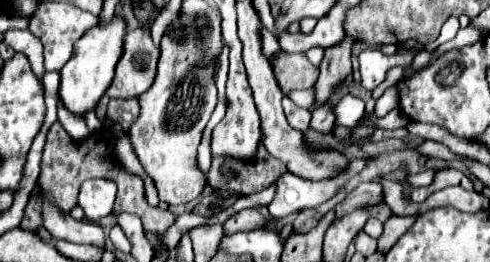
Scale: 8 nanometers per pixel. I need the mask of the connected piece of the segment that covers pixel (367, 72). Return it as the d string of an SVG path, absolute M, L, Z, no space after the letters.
M364 50L360 56L360 74L362 74L362 88L374 90L386 76L386 72L396 64L412 62L412 52L400 52L394 56L386 56L380 50Z

